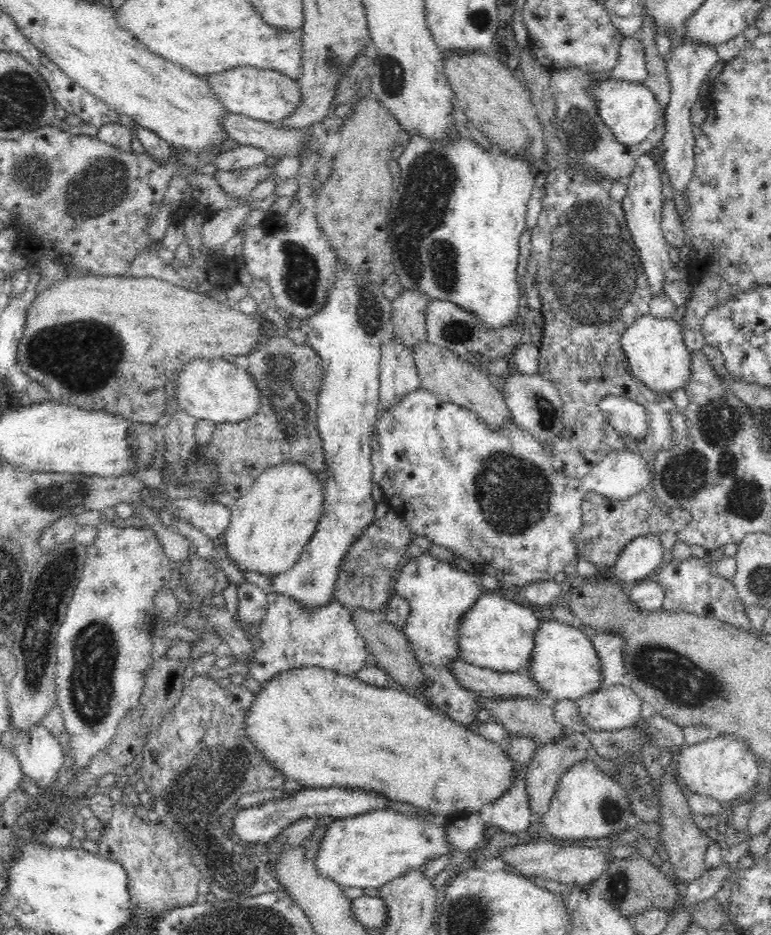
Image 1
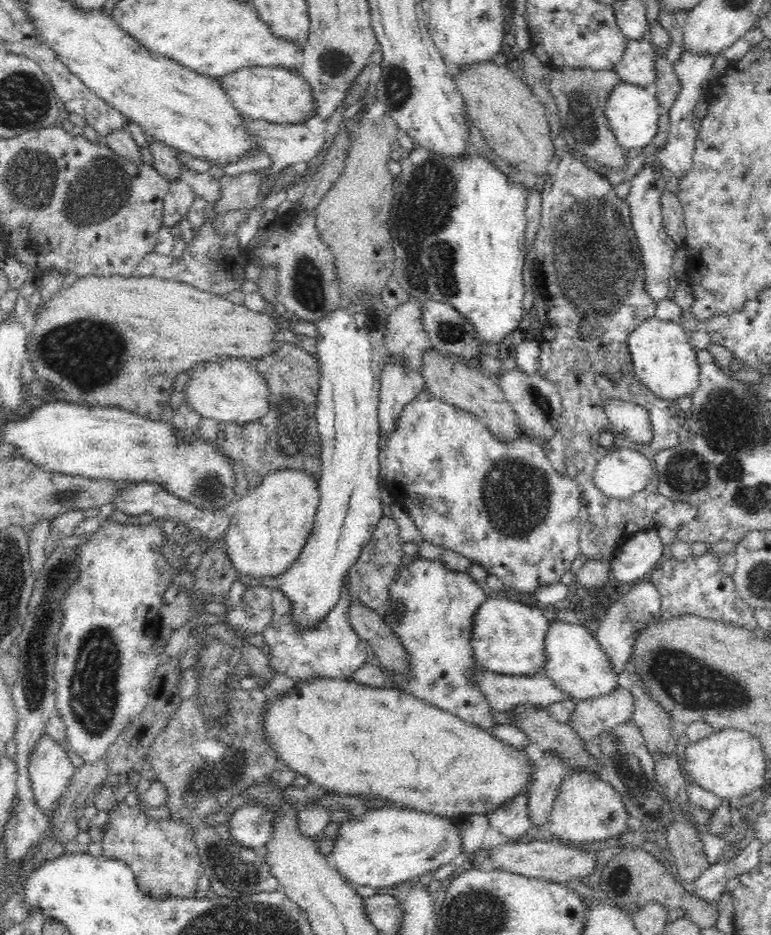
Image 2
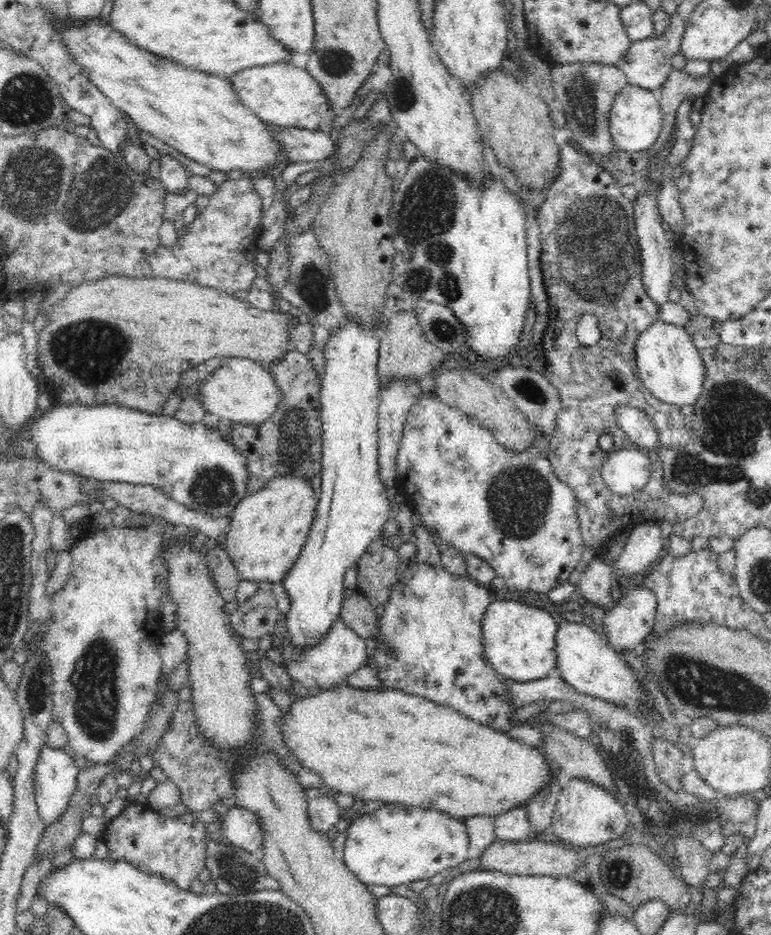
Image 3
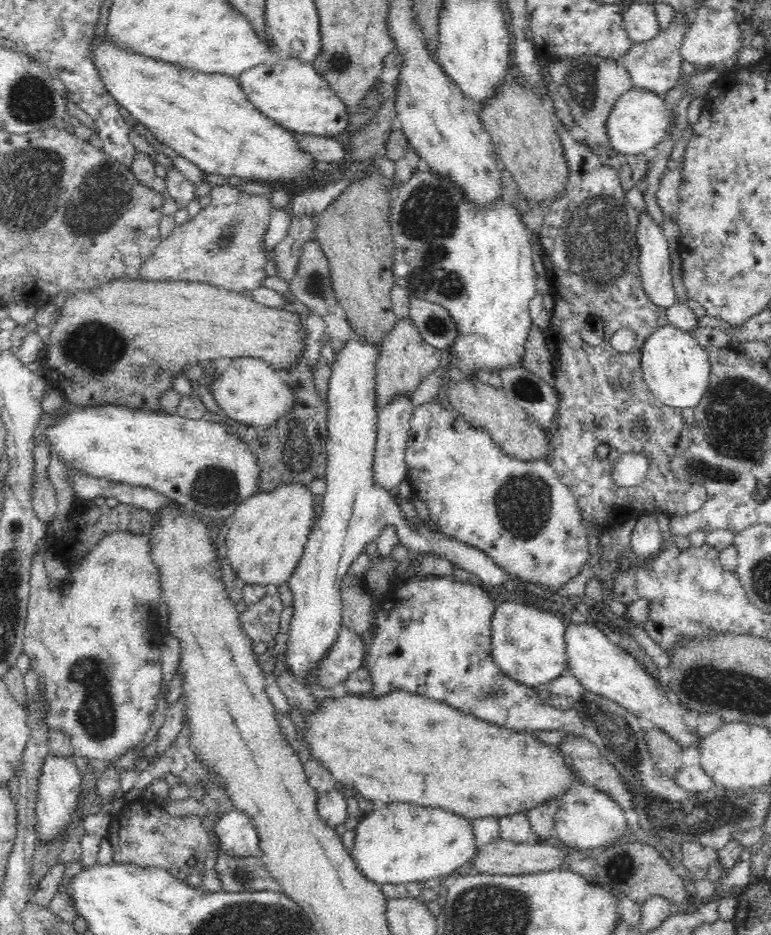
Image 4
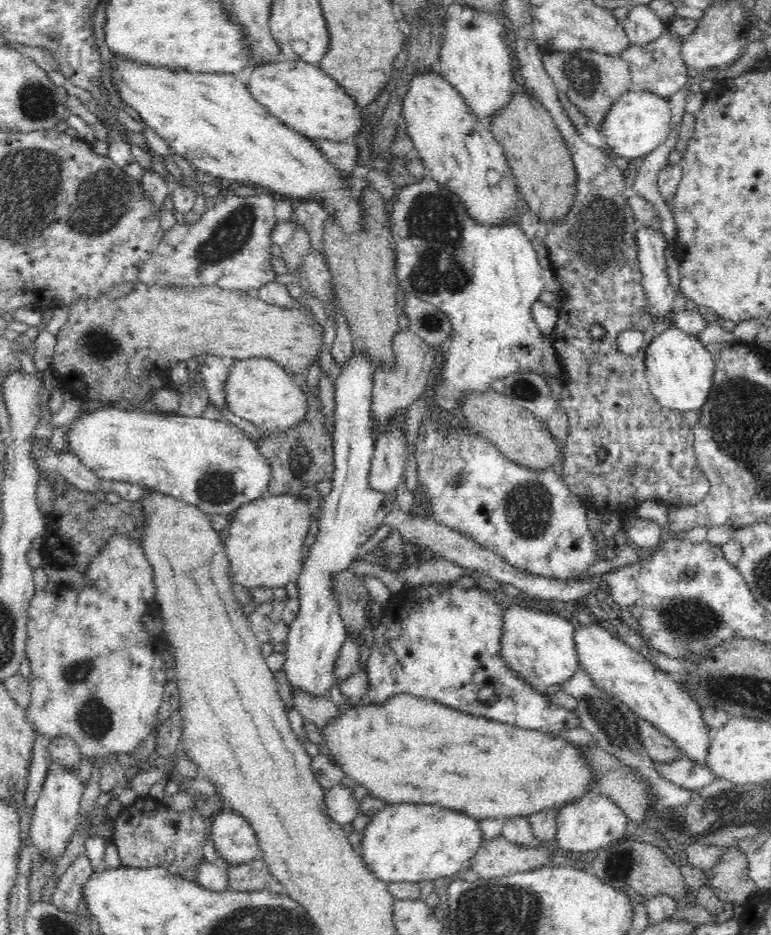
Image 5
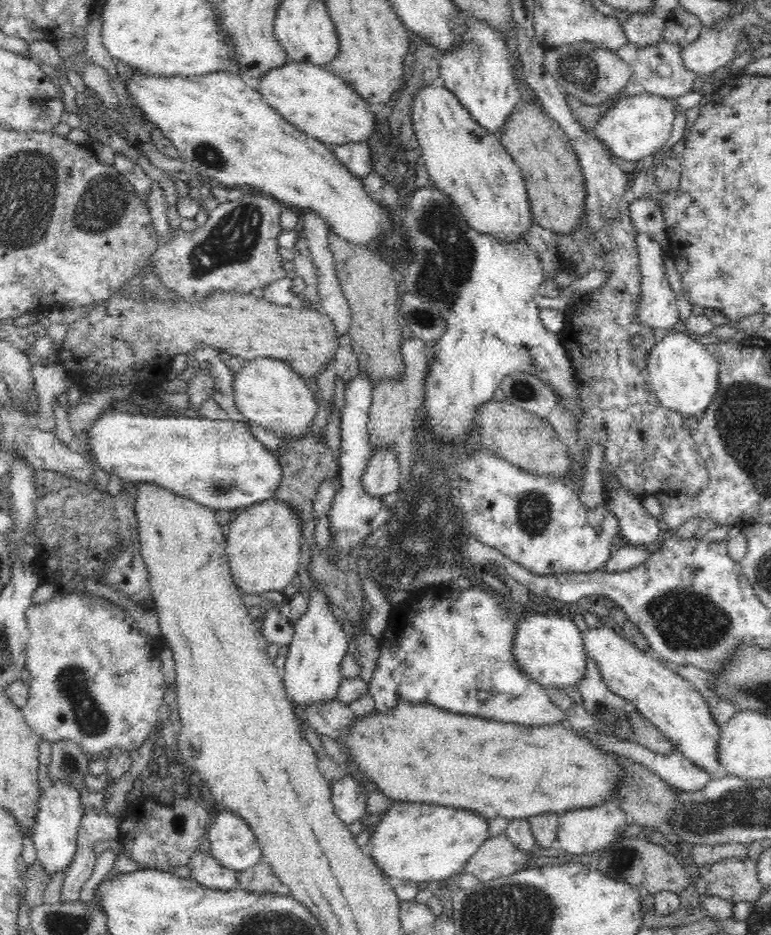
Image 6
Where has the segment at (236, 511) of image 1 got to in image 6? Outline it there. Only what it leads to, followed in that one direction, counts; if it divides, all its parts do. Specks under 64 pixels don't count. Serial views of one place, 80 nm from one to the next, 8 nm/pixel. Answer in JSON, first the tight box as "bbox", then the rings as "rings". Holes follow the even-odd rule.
{"bbox":[226,498,301,595],"rings":[[[269,498],[240,509],[236,519],[226,528],[226,543],[231,575],[241,594],[261,595],[268,591],[281,592],[288,584],[292,584],[300,564],[301,536],[300,517],[286,501]]]}

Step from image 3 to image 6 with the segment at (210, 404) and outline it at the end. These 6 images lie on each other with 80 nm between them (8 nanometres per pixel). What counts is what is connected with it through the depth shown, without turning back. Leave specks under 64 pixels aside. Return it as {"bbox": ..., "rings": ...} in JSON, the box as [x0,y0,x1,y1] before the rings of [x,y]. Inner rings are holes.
{"bbox":[233,357,318,438],"rings":[[[268,357],[255,358],[244,363],[242,370],[233,376],[233,382],[235,405],[244,418],[271,430],[278,437],[298,438],[308,434],[318,404],[305,380],[288,362]]]}

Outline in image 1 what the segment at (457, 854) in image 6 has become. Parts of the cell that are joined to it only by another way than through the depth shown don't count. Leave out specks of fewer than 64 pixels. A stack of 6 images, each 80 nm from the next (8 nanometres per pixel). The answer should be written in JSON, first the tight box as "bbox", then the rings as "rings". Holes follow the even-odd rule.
{"bbox":[314,810,455,888],"rings":[[[376,810],[356,817],[336,819],[327,826],[324,837],[318,844],[318,854],[314,859],[314,865],[319,876],[329,878],[347,888],[378,888],[383,884],[406,874],[406,871],[425,866],[429,860],[437,859],[442,855],[450,855],[455,849],[450,849],[452,843],[447,839],[446,827],[443,820],[440,822],[428,822],[426,818],[405,816],[392,810]]]}

